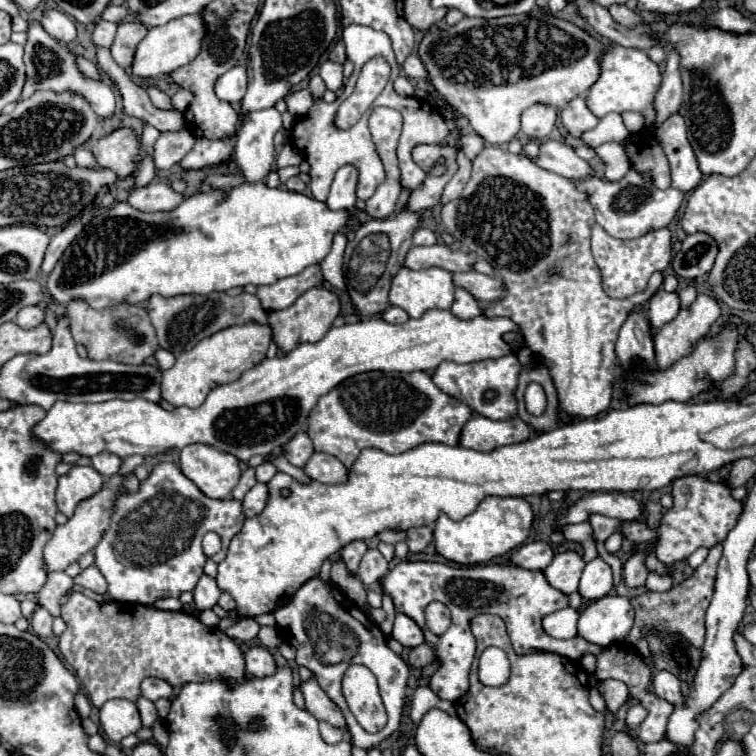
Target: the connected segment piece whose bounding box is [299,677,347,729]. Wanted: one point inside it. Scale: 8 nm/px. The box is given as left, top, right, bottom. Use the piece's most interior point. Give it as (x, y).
(318, 704)

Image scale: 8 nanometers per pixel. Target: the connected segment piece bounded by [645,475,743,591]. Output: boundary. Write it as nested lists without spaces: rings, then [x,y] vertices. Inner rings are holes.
[[[687,475],[681,479],[673,481],[673,491],[671,491],[675,503],[673,507],[663,515],[661,519],[661,527],[659,527],[659,545],[655,549],[657,559],[665,565],[667,575],[655,573],[651,571],[645,587],[647,591],[669,591],[673,587],[673,565],[687,559],[695,549],[699,547],[707,547],[711,549],[717,543],[723,543],[727,533],[735,527],[743,505],[741,501],[735,501],[731,497],[731,487],[725,483],[711,483],[707,479],[695,477],[695,475]]]

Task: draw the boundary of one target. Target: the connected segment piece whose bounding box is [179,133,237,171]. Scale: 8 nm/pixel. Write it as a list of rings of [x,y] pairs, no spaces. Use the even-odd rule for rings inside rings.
[[[237,133],[221,139],[197,139],[195,147],[181,159],[183,169],[205,169],[211,165],[221,165],[233,157]]]

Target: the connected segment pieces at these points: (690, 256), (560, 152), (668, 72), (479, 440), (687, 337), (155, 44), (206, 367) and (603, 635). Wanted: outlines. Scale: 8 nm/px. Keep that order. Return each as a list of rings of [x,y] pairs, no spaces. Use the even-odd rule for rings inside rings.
[[[707,233],[687,235],[681,251],[675,253],[671,267],[681,279],[697,279],[711,271],[717,255],[717,243]]]
[[[559,141],[541,143],[541,155],[535,159],[535,163],[567,179],[585,179],[587,175],[595,175],[591,165],[585,159],[577,157],[573,147]]]
[[[667,51],[663,81],[653,101],[653,109],[657,115],[655,127],[659,127],[669,115],[679,113],[681,103],[683,103],[683,85],[679,75],[679,55],[675,51]]]
[[[475,415],[471,421],[465,423],[459,437],[459,445],[475,451],[487,451],[511,443],[521,443],[527,439],[529,427],[519,417],[513,417],[509,421],[491,421],[481,415]]]
[[[699,295],[689,309],[681,309],[679,315],[661,327],[653,339],[657,369],[669,369],[681,357],[687,357],[695,343],[709,333],[719,315],[719,303],[709,295]]]
[[[199,13],[197,15],[183,15],[179,19],[169,21],[167,25],[149,29],[145,39],[137,45],[133,65],[131,65],[131,75],[155,77],[161,73],[171,73],[171,71],[191,63],[201,49],[203,35],[205,35],[205,25],[203,25],[203,19]]]
[[[245,323],[237,327],[227,327],[225,331],[219,331],[217,335],[203,339],[191,351],[183,351],[177,357],[175,365],[161,373],[161,397],[169,401],[173,407],[181,407],[181,405],[199,407],[213,387],[235,381],[243,371],[263,361],[271,337],[273,335],[269,325]]]
[[[607,595],[579,613],[577,635],[587,643],[609,647],[621,643],[633,625],[633,607],[627,597]]]

